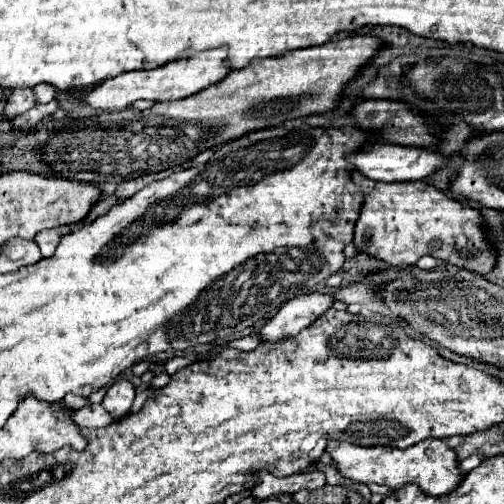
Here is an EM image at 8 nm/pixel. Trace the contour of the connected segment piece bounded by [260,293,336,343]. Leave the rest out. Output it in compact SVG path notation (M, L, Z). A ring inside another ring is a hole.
M306 293L298 295L294 301L286 303L276 317L272 317L262 327L264 341L282 341L282 337L298 335L302 329L306 329L310 323L314 323L318 317L322 317L336 299L326 293Z

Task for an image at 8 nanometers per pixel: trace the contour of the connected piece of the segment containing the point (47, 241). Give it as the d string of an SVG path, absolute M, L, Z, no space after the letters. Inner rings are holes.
M46 229L46 231L38 233L34 241L38 243L38 247L42 251L42 257L50 257L50 255L54 255L54 251L60 243L60 233L58 233L58 229Z

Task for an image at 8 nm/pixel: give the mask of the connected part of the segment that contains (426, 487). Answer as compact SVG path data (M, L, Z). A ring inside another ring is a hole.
M332 439L326 451L332 455L340 475L364 485L378 483L390 489L400 489L408 483L416 483L426 495L438 497L438 495L448 495L462 481L462 471L460 471L460 461L456 451L450 449L440 439L424 439L408 449L398 449L388 445L362 447L362 445L352 445L348 441Z

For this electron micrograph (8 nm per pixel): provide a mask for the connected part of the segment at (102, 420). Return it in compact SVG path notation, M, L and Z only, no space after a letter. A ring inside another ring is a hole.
M88 405L84 409L72 411L72 417L80 427L88 427L88 429L92 429L92 427L94 429L96 427L108 427L110 423L114 423L112 415L106 413L102 405Z

